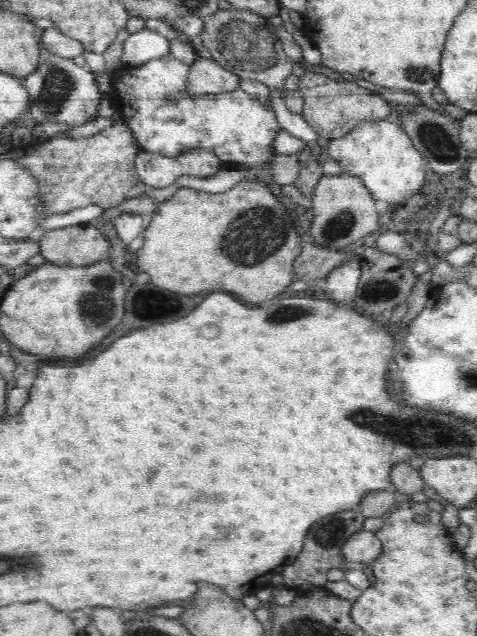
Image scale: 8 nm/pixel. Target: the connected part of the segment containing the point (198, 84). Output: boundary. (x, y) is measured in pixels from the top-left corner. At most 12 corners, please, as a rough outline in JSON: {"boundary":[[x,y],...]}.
{"boundary":[[204,53],[190,64],[190,96],[238,90],[240,80]]}

